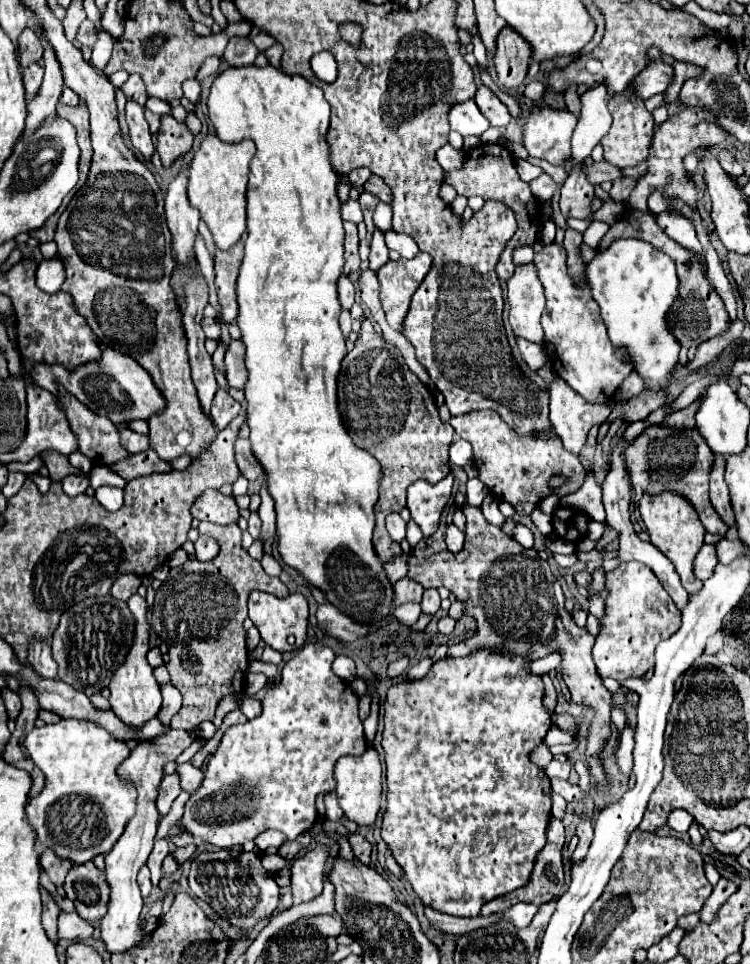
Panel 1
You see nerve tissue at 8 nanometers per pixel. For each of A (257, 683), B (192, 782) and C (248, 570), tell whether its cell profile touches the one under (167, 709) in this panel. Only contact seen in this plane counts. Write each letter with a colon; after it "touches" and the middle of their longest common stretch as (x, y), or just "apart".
A: apart
B: apart
C: touches (182, 700)

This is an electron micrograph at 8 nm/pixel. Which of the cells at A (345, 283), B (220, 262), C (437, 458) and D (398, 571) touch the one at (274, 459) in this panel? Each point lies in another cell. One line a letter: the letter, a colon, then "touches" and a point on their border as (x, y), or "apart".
A: touches (337, 292)
B: touches (236, 282)
C: touches (366, 452)
D: touches (386, 574)

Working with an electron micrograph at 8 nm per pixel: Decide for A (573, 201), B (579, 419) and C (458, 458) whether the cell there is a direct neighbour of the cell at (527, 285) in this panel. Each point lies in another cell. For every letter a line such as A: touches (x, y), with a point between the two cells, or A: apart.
A: apart
B: apart
C: apart

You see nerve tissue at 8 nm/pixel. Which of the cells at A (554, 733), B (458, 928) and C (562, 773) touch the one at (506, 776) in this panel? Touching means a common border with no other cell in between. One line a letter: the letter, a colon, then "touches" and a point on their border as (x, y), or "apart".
A: touches (546, 732)
B: touches (450, 913)
C: touches (546, 774)

